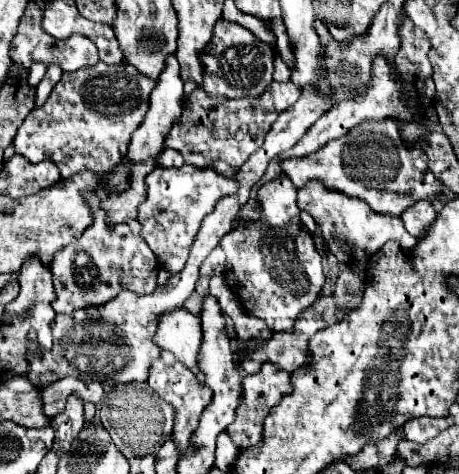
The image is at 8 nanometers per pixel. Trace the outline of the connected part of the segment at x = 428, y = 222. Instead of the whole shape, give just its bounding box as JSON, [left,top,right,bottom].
[401,201,437,239]

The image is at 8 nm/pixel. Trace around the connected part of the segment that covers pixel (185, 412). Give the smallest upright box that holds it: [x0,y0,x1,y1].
[149,353,213,453]

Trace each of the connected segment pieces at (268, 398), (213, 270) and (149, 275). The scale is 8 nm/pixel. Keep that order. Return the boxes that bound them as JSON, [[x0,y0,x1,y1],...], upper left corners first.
[[227,363,291,449],[200,246,226,277],[51,201,159,313]]

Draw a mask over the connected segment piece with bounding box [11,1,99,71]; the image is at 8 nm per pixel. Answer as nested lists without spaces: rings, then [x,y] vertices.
[[[29,1],[27,9],[25,9],[25,17],[21,19],[21,29],[17,31],[17,37],[13,39],[13,49],[11,49],[11,57],[17,65],[21,65],[23,69],[29,69],[33,63],[45,63],[49,65],[59,65],[63,71],[77,71],[81,67],[93,67],[99,61],[99,51],[93,45],[93,41],[85,35],[73,35],[71,39],[59,41],[55,37],[51,37],[49,33],[43,31],[41,27],[41,19],[43,19],[43,11],[45,11],[45,1]]]

